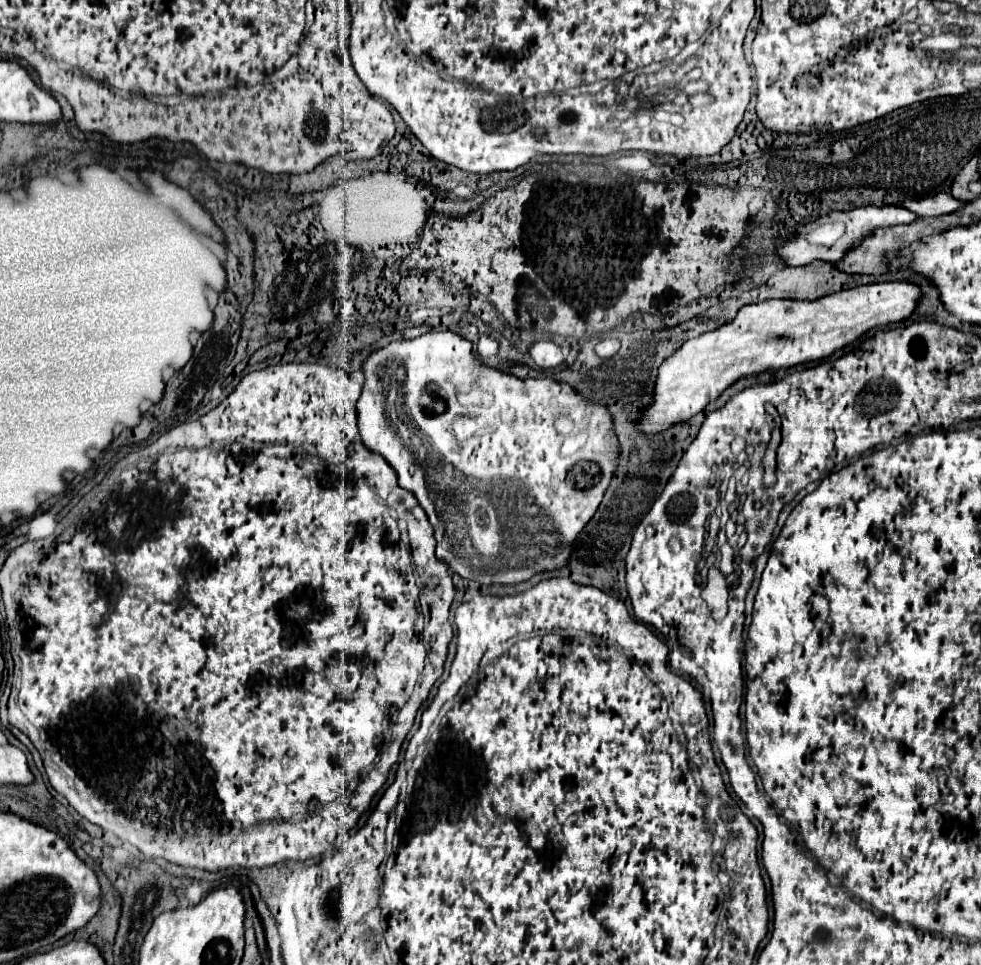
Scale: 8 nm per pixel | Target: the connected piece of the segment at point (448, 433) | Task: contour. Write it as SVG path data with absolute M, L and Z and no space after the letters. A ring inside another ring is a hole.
M430 331L416 339L392 341L386 347L372 351L362 361L362 371L364 371L364 387L362 387L362 395L356 403L358 429L360 429L362 443L368 451L382 455L390 463L390 467L394 467L398 471L398 481L400 481L398 485L406 487L418 499L418 505L426 511L428 521L434 527L436 557L440 561L444 561L452 569L452 573L456 573L464 579L478 581L480 585L518 585L518 583L532 579L534 575L540 575L544 571L556 571L570 563L572 545L574 545L578 533L584 529L584 525L598 511L604 491L608 489L606 483L612 481L616 467L618 467L620 453L622 453L622 447L620 447L616 431L614 431L614 419L606 405L582 397L570 383L554 381L550 377L518 379L516 375L500 373L500 369L484 365L482 359L472 353L472 341L468 341L462 335L452 333L452 331ZM580 461L588 461L590 471L574 471L574 475L576 475L576 481L584 483L584 487L588 487L588 489L578 489L578 485L574 485L574 483L570 485L572 467ZM510 519L514 519L514 533L506 533L506 523L510 523Z

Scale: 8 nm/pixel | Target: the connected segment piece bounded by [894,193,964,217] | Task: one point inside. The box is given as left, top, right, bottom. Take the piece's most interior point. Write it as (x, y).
(939, 204)

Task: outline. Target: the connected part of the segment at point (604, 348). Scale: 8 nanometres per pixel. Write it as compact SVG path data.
M602 339L596 345L596 355L608 359L608 357L614 357L618 353L618 349L620 349L620 341L618 339Z

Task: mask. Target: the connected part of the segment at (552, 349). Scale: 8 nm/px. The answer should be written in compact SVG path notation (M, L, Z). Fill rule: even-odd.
M536 341L530 345L530 357L534 359L534 363L540 369L550 369L550 367L558 367L564 361L562 349L554 343L554 341Z

